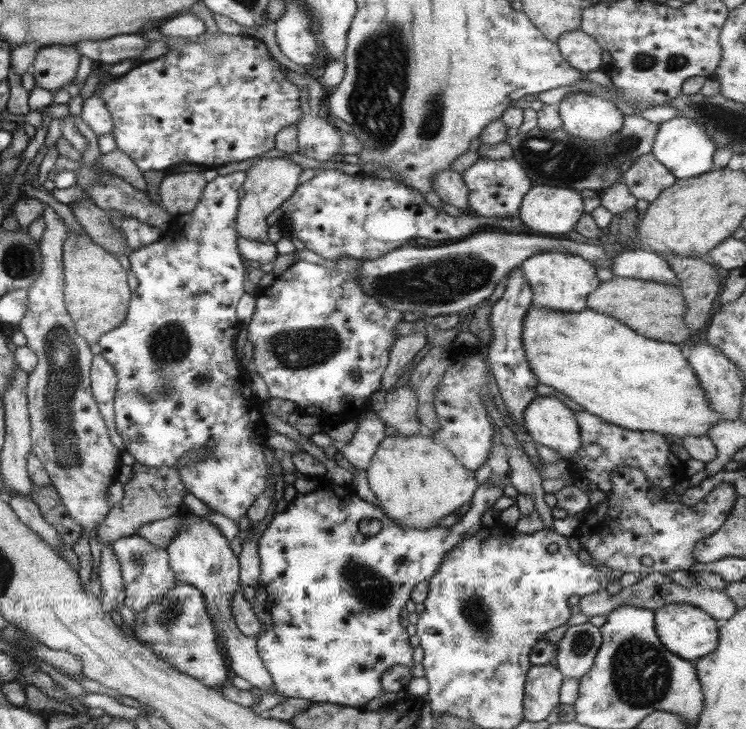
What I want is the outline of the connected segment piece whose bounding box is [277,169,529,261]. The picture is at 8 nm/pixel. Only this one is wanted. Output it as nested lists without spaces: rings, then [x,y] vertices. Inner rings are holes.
[[[337,169],[318,170],[318,172],[307,182],[303,182],[295,188],[292,196],[289,196],[281,206],[279,206],[282,216],[287,216],[287,220],[279,219],[277,226],[287,228],[287,233],[291,233],[307,250],[315,252],[317,256],[325,260],[335,260],[340,256],[349,256],[355,260],[375,260],[383,256],[385,252],[403,246],[411,238],[425,238],[425,240],[435,240],[435,242],[454,243],[469,237],[473,233],[483,231],[483,226],[496,226],[505,229],[506,232],[528,233],[529,229],[523,225],[519,218],[485,218],[475,214],[459,213],[459,216],[450,216],[441,209],[433,208],[426,204],[424,196],[417,190],[405,187],[396,180],[379,180],[368,175],[357,173],[349,176]],[[371,220],[375,222],[373,226],[385,226],[385,230],[379,232],[365,232],[365,222]]]

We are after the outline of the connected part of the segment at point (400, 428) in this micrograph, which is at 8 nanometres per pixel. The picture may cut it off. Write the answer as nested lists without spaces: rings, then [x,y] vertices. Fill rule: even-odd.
[[[407,384],[389,390],[384,398],[385,407],[373,411],[386,426],[393,426],[399,436],[419,434],[420,423],[417,421],[417,397]]]

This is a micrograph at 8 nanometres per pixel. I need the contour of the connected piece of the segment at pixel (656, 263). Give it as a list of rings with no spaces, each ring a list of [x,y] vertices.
[[[634,247],[614,254],[610,260],[610,271],[619,278],[678,286],[678,279],[665,259],[654,252]]]

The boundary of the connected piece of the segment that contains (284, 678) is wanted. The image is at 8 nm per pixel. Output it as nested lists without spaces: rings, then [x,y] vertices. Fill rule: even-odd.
[[[509,474],[504,476],[500,483],[485,481],[478,485],[470,498],[470,505],[461,518],[449,527],[425,527],[418,529],[415,527],[402,527],[394,520],[391,520],[381,509],[374,507],[360,499],[351,485],[337,485],[326,478],[319,478],[318,486],[308,493],[295,493],[290,502],[287,502],[286,508],[278,513],[274,513],[271,521],[262,531],[257,543],[257,554],[260,562],[260,575],[257,586],[265,588],[266,601],[265,607],[271,616],[271,627],[263,627],[256,637],[256,652],[259,659],[263,662],[263,667],[267,670],[271,681],[273,682],[274,693],[284,698],[303,698],[311,703],[337,704],[338,706],[347,706],[348,708],[363,708],[364,705],[381,696],[380,678],[381,674],[389,666],[405,666],[411,672],[414,671],[412,661],[413,649],[408,641],[406,629],[399,625],[399,611],[404,607],[405,602],[409,600],[409,593],[413,586],[418,582],[426,581],[435,571],[437,565],[441,562],[442,556],[452,547],[458,545],[465,537],[469,536],[480,525],[480,516],[486,510],[489,510],[495,500],[502,496],[504,486],[509,484]],[[362,518],[375,518],[381,523],[381,530],[373,536],[366,536],[359,533],[357,524]]]

